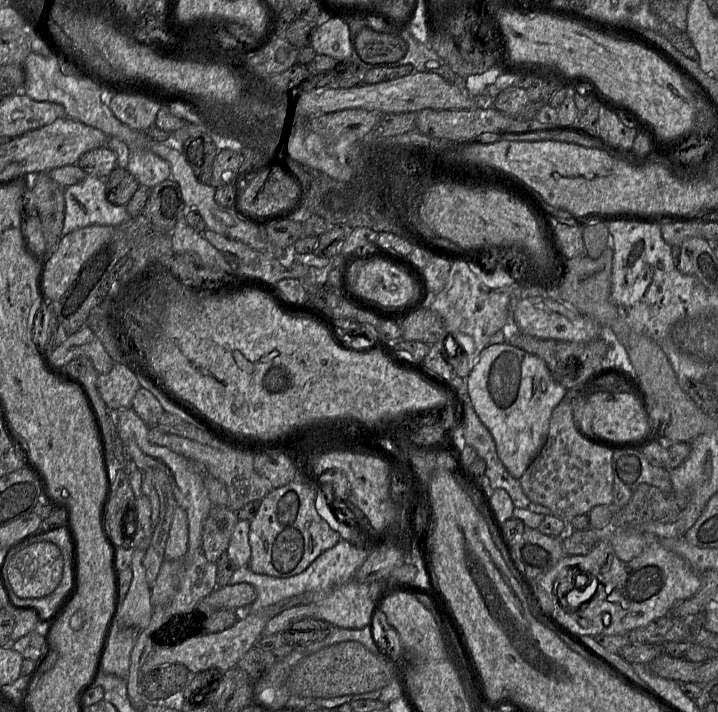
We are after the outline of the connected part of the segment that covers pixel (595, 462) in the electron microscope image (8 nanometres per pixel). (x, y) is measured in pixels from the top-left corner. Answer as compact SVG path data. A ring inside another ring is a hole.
M562 400L552 411L552 414L550 417L550 423L549 423L549 432L548 432L547 440L543 448L541 449L538 456L528 466L528 468L523 473L519 481L520 481L523 492L532 502L549 508L553 512L553 516L557 516L561 518L563 521L569 521L577 515L588 514L588 512L595 506L612 505L613 503L613 480L614 480L613 471L612 471L612 457L613 457L612 451L606 448L603 448L603 447L593 445L581 436L580 431L579 431L579 421L576 421L576 423L574 422L573 409L571 406L571 402L569 402L568 400Z

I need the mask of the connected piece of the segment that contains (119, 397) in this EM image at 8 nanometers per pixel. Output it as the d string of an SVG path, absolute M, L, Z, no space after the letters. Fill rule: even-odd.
M115 363L109 373L99 374L97 379L97 390L110 410L131 408L140 388L137 374L121 363Z

